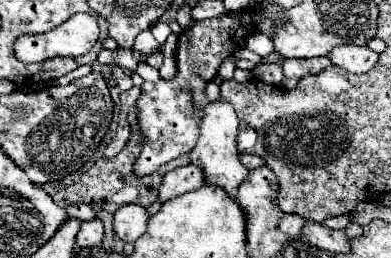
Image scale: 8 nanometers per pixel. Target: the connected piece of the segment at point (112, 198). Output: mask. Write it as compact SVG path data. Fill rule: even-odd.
M133 131L129 143L125 145L125 149L123 149L117 157L113 157L113 159L105 159L105 157L97 159L95 165L93 165L89 171L81 173L79 179L77 179L73 185L59 189L59 191L53 195L53 201L55 201L57 205L61 205L61 207L69 207L69 205L73 205L73 203L91 203L91 201L93 201L93 203L101 205L103 209L107 209L109 213L115 213L119 207L123 207L123 205L127 205L127 203L137 203L137 205L141 205L141 207L149 207L149 205L157 199L157 193L159 193L159 185L161 185L163 175L165 175L167 171L171 171L173 167L189 165L189 155L181 155L177 161L163 165L163 167L161 167L157 173L153 173L153 175L137 177L137 175L133 175L131 165L133 165L135 157L139 155L139 151L141 151L141 133Z

